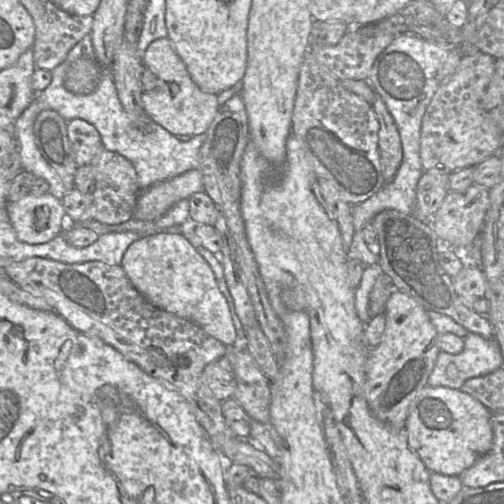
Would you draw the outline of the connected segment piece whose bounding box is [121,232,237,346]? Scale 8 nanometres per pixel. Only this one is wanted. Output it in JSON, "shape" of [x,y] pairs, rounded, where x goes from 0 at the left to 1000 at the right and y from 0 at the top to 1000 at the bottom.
{"shape":[[[319,460],[266,478],[246,502],[240,530],[270,575],[310,611],[385,639],[448,687],[464,683],[468,655],[427,546],[361,464]]]}

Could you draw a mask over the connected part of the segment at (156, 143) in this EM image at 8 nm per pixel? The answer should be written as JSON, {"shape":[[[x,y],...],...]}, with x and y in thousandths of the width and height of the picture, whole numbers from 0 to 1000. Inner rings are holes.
{"shape":[[[181,67],[167,71],[137,101],[131,117],[99,143],[99,167],[87,179],[69,183],[60,208],[32,236],[26,272],[36,284],[44,335],[62,341],[71,353],[91,357],[97,381],[113,395],[123,399],[133,379],[115,343],[77,302],[65,264],[67,240],[89,216],[113,220],[131,240],[157,234],[183,246],[196,262],[208,296],[246,310],[264,325],[278,379],[393,335],[395,304],[409,278],[409,264],[381,270],[375,280],[361,282],[306,240],[288,250],[268,248],[236,198],[220,135],[202,131],[190,117]]]}

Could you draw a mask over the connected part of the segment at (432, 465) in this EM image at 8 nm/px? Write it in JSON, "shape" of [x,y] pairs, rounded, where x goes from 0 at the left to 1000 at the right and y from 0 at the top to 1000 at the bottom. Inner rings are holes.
{"shape":[[[843,766],[817,800],[806,835],[812,887],[857,938],[913,946],[964,903],[980,857],[976,817],[913,772]]]}

